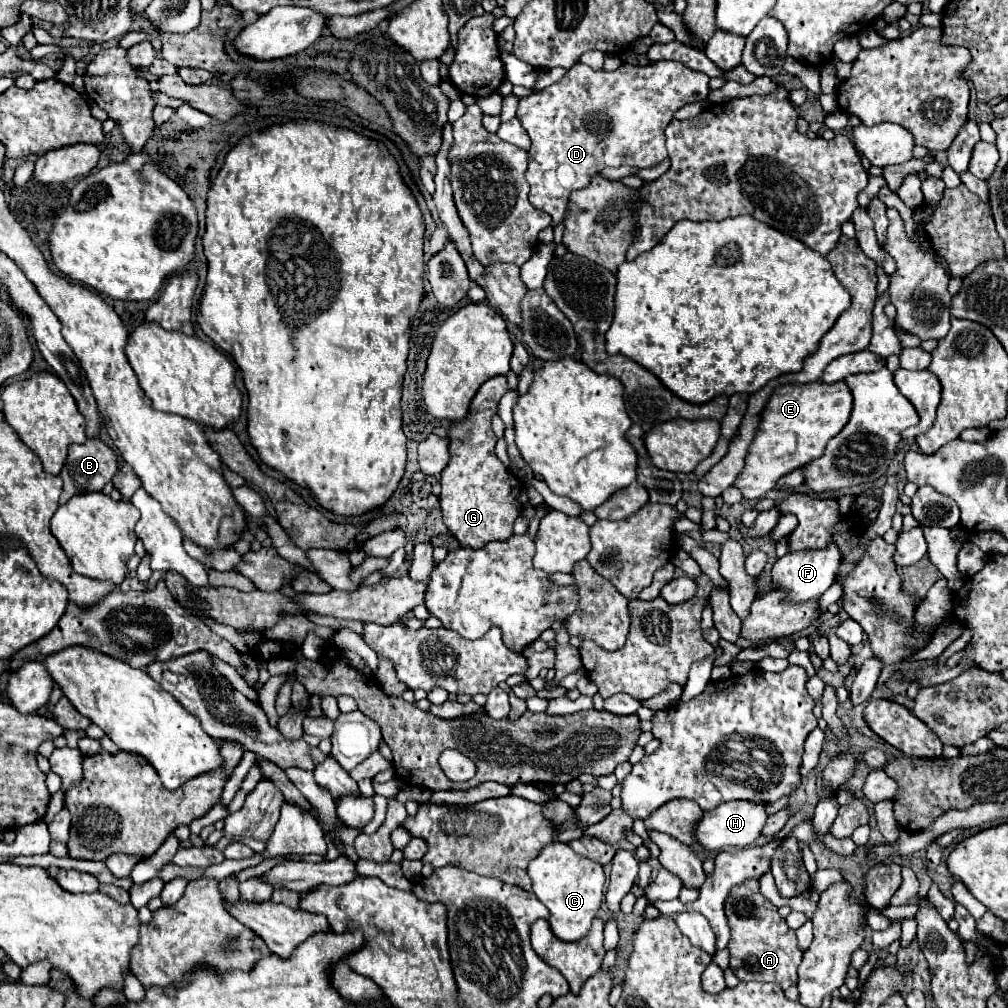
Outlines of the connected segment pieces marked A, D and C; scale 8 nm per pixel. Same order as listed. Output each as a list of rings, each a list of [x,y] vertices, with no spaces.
[[[748,879],[742,885],[734,887],[726,899],[726,917],[732,931],[728,949],[730,949],[730,969],[740,981],[768,981],[776,983],[782,989],[788,989],[796,983],[800,959],[804,951],[798,947],[796,933],[786,925],[778,915],[778,909],[762,897],[756,879]]]
[[[658,61],[644,67],[622,63],[616,71],[592,71],[588,65],[576,63],[568,73],[554,85],[522,97],[518,105],[518,119],[522,127],[532,139],[532,147],[528,151],[528,169],[526,181],[530,185],[530,201],[534,207],[550,213],[552,225],[558,225],[566,213],[568,195],[576,189],[588,187],[590,179],[600,173],[604,167],[656,167],[664,159],[666,153],[666,137],[664,129],[672,121],[674,111],[680,107],[706,99],[710,87],[710,77],[702,71],[692,71],[676,61]]]
[[[552,841],[544,847],[536,859],[528,865],[528,875],[534,885],[536,897],[548,907],[550,911],[550,927],[562,941],[578,941],[588,935],[592,919],[596,917],[602,893],[604,893],[604,871],[602,865],[590,861],[570,849],[568,843]]]

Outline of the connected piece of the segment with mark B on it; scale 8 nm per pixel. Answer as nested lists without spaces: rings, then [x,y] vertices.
[[[88,439],[82,445],[72,443],[64,469],[60,471],[60,477],[64,479],[60,505],[78,493],[100,491],[116,471],[118,455],[102,439]]]

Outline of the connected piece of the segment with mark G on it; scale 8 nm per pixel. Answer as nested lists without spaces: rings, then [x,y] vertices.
[[[504,375],[488,379],[474,395],[468,417],[454,423],[448,431],[450,463],[442,471],[440,479],[440,507],[446,527],[460,541],[462,547],[480,549],[486,543],[510,539],[514,535],[512,523],[524,509],[522,503],[508,503],[512,495],[512,473],[494,453],[496,435],[490,427],[490,419],[498,409],[498,401],[508,389],[510,387]]]

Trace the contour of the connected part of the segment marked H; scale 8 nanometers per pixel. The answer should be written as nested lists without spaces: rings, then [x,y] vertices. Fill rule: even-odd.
[[[728,801],[728,803],[720,803],[714,811],[706,811],[704,813],[704,817],[700,819],[700,823],[696,827],[696,837],[704,845],[706,851],[722,851],[722,849],[728,849],[728,847],[750,847],[760,837],[762,827],[766,825],[768,817],[770,817],[770,813],[766,811],[766,803],[748,803],[748,801]]]

